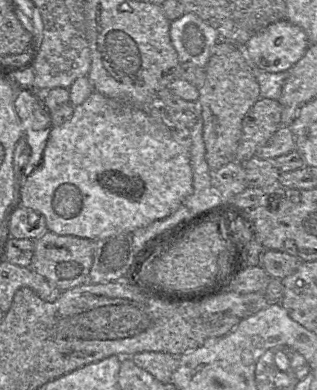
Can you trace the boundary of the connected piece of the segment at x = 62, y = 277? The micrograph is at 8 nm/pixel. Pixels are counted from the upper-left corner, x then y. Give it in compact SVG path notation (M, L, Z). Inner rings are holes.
M46 231L34 240L34 253L30 267L44 276L51 285L60 291L66 291L84 284L93 264L94 240L72 235L58 235Z

